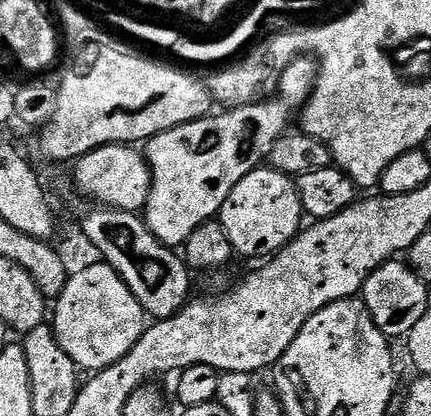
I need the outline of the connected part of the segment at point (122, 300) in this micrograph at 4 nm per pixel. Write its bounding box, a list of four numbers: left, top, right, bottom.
[53,263,145,371]

